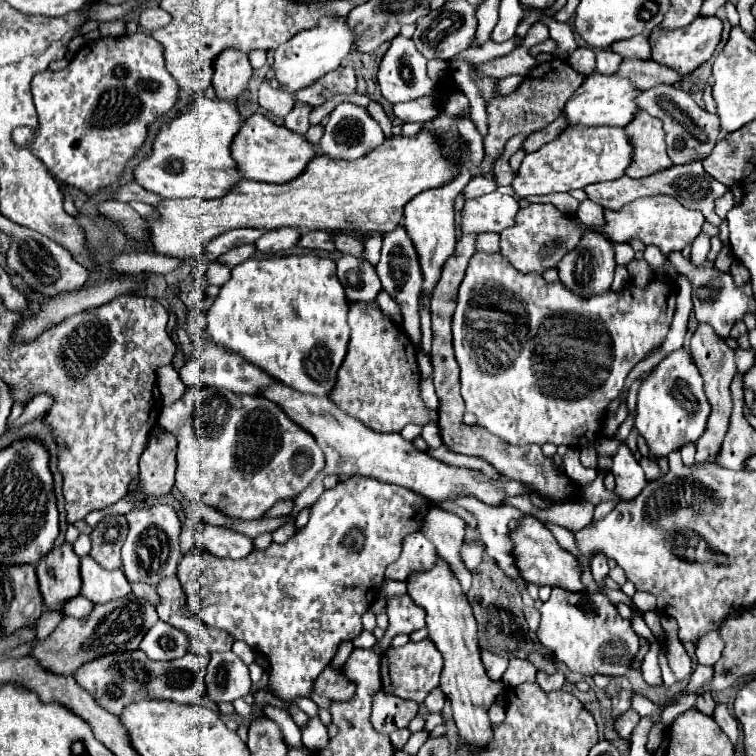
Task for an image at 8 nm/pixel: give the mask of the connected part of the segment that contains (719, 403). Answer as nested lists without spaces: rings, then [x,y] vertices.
[[[700,324],[698,330],[692,336],[690,352],[692,352],[692,358],[694,358],[698,370],[700,370],[702,378],[704,378],[704,390],[706,390],[706,396],[708,396],[710,406],[712,406],[712,412],[710,412],[710,418],[708,418],[708,424],[706,424],[706,434],[702,434],[702,438],[696,444],[696,460],[694,460],[694,464],[704,464],[704,462],[716,464],[716,456],[718,456],[722,440],[724,440],[724,436],[728,432],[730,414],[732,414],[730,382],[732,382],[732,378],[736,374],[734,350],[722,338],[718,338],[718,334],[714,334],[712,326]]]

